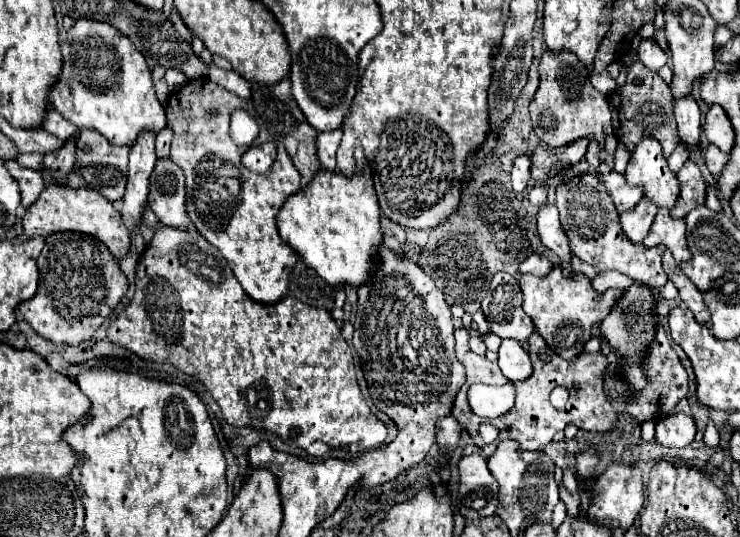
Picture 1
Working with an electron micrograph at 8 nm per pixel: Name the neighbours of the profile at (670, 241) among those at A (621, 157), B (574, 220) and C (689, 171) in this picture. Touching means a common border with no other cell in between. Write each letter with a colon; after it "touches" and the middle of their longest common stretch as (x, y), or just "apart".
A: apart
B: touches (654, 245)
C: touches (673, 216)

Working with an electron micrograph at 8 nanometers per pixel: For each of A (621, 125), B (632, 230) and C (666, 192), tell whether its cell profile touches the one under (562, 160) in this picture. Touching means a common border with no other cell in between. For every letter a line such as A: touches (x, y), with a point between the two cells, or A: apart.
A: apart
B: apart
C: apart

